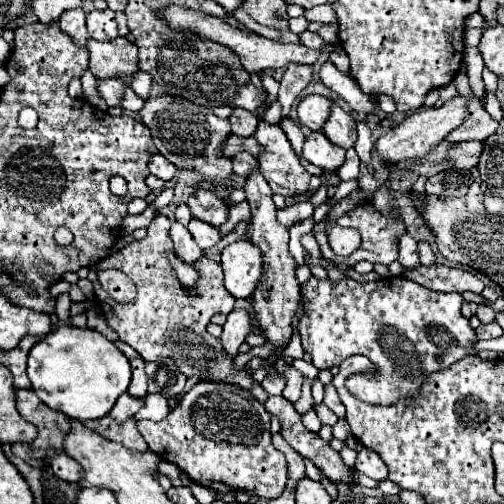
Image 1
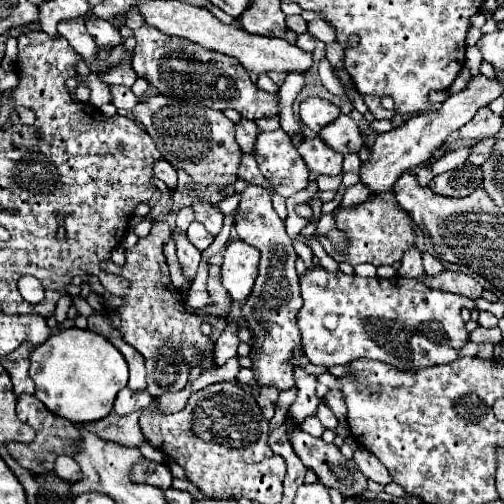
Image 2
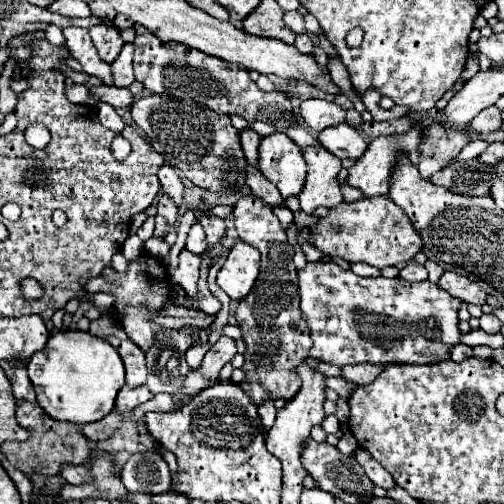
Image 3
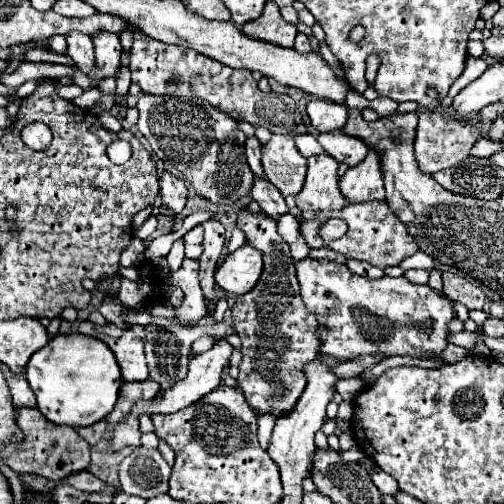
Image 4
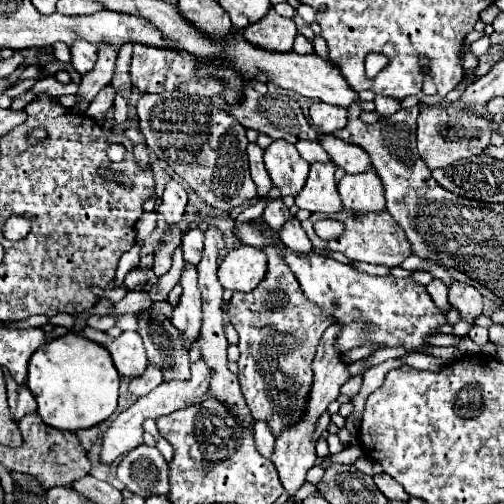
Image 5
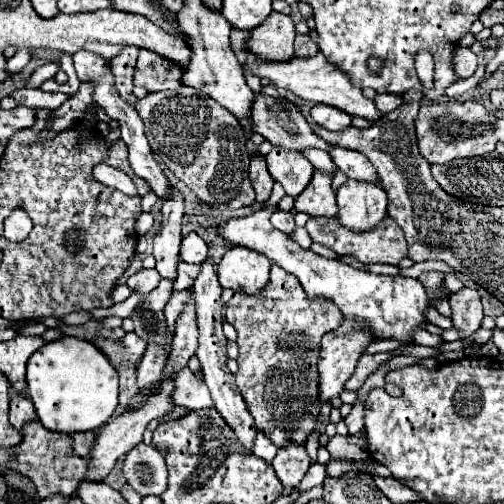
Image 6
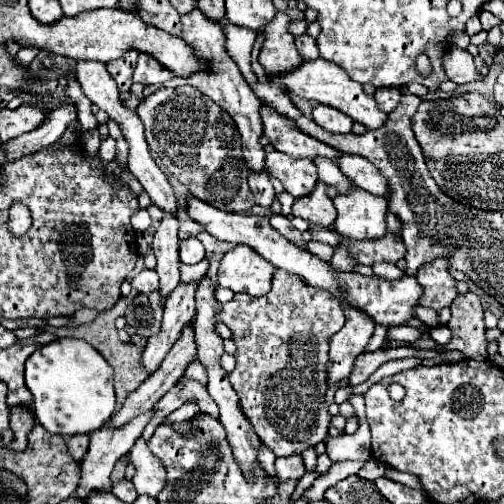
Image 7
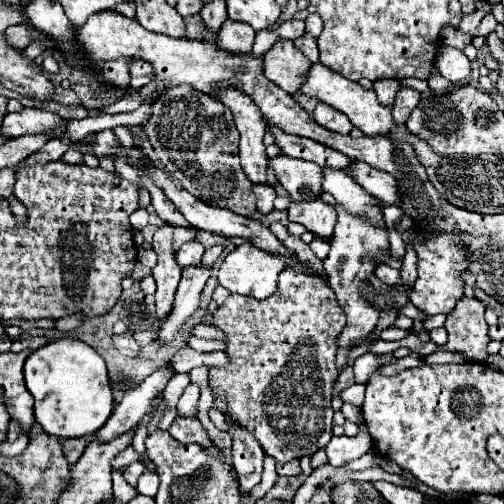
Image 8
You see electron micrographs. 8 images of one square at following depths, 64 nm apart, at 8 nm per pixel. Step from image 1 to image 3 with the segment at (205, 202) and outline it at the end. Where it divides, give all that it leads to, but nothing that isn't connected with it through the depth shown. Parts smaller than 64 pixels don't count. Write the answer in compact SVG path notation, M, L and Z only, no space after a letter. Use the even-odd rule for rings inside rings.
M198 216L198 222L202 224L202 228L204 228L204 232L206 232L206 242L208 242L208 246L216 246L216 244L222 240L222 236L226 234L226 224L224 224L222 218Z

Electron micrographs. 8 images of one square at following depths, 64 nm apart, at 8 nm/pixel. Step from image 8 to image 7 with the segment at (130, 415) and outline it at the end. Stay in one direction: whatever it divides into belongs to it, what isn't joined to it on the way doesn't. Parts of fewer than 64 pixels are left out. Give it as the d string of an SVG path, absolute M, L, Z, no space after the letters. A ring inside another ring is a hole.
M190 324L180 334L180 340L172 346L164 362L156 372L152 372L134 392L130 392L122 404L122 410L118 410L110 418L112 428L122 428L132 418L136 418L142 412L148 412L154 408L154 404L176 384L176 380L184 374L186 364L196 354L196 340Z

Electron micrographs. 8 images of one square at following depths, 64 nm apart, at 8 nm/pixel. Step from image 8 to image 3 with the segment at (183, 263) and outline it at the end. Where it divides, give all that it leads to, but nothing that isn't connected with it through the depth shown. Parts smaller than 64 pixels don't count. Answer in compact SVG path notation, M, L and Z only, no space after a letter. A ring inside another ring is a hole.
M196 222L196 224L190 228L190 232L188 232L188 238L186 238L186 250L188 250L188 252L192 252L192 254L202 256L202 254L204 254L204 250L206 250L204 240L206 240L204 230L202 230L202 226Z

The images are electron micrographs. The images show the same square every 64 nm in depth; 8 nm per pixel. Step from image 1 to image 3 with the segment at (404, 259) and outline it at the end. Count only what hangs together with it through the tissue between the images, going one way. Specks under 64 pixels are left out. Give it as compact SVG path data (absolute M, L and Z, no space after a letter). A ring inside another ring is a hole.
M410 260L404 270L400 270L400 276L402 276L404 280L408 280L408 282L424 282L424 280L428 280L426 268L420 266L420 264L416 264L414 260Z

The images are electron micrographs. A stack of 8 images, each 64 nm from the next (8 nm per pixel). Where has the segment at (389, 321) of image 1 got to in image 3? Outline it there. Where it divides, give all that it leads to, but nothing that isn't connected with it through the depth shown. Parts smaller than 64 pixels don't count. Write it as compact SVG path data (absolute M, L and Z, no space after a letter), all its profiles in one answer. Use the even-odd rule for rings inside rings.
M308 262L298 270L298 290L302 298L302 312L310 326L310 336L314 340L312 358L316 358L316 348L330 348L326 362L332 364L332 354L398 354L398 362L414 364L436 364L450 358L452 346L460 342L458 330L458 308L469 307L471 317L479 319L483 312L480 306L460 302L438 286L426 282L412 284L404 278L362 278L352 270L344 270L334 262Z

